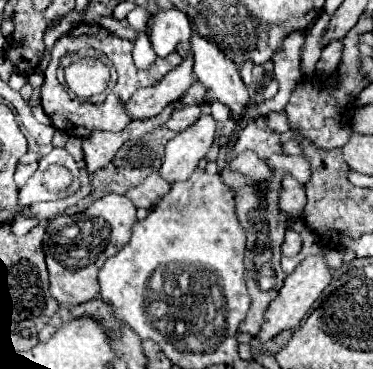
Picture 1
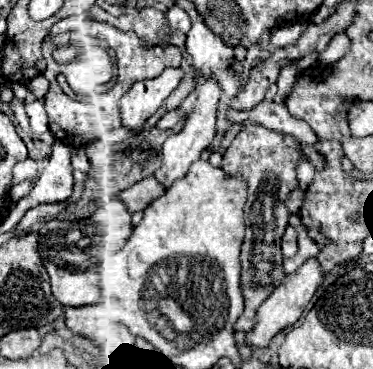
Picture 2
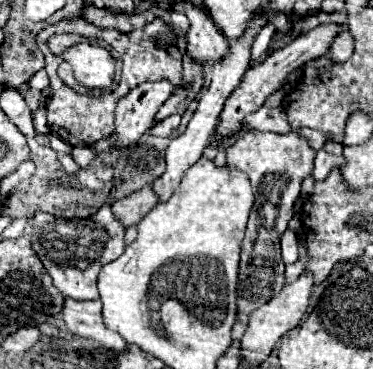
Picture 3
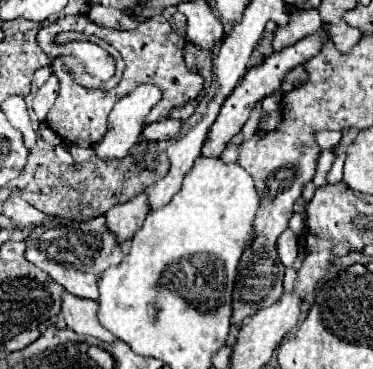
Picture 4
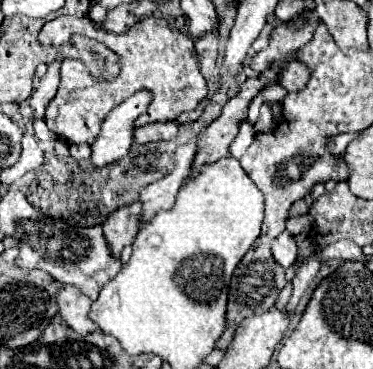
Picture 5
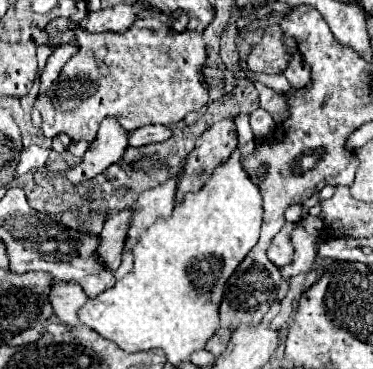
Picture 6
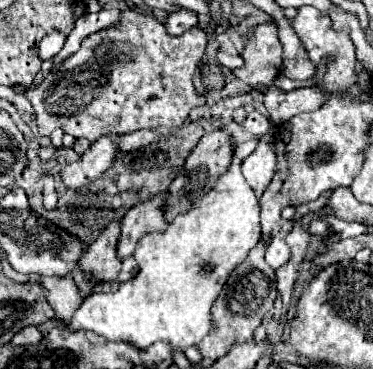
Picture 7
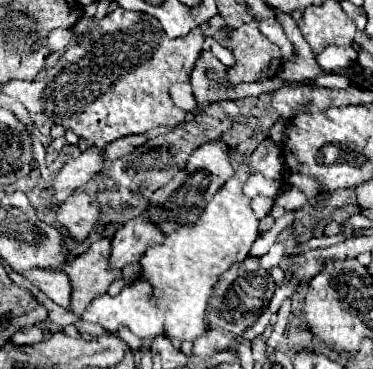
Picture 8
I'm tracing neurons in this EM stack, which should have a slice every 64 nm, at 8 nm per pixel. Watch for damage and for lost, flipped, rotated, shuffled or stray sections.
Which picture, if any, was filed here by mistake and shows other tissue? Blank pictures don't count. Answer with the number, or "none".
none

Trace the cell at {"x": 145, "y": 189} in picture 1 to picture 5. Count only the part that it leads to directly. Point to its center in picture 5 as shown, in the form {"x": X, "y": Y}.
{"x": 121, "y": 227}

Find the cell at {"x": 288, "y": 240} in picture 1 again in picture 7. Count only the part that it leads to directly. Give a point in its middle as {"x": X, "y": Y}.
{"x": 278, "y": 255}

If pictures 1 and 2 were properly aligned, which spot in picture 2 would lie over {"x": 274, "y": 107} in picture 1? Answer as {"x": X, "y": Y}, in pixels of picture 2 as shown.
{"x": 274, "y": 103}

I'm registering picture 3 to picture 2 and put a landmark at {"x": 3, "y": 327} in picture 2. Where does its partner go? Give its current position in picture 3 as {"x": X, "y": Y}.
{"x": 3, "y": 323}

